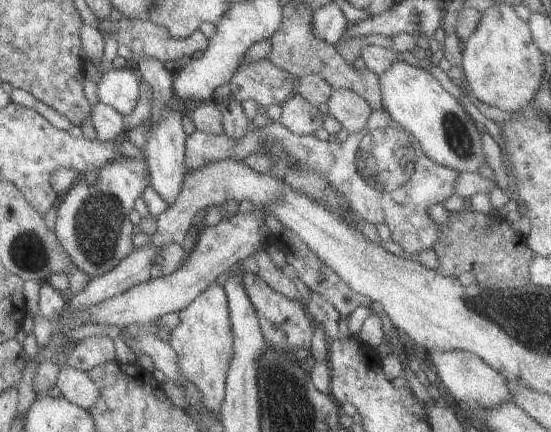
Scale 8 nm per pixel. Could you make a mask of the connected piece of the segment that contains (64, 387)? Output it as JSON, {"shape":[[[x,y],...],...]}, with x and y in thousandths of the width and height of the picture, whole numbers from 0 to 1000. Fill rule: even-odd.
{"shape":[[[111,845],[107,863],[103,863],[103,900],[111,910],[111,919],[118,919],[122,928],[162,947],[176,933],[180,919],[180,900],[176,891],[162,877],[162,868],[154,859]]]}

